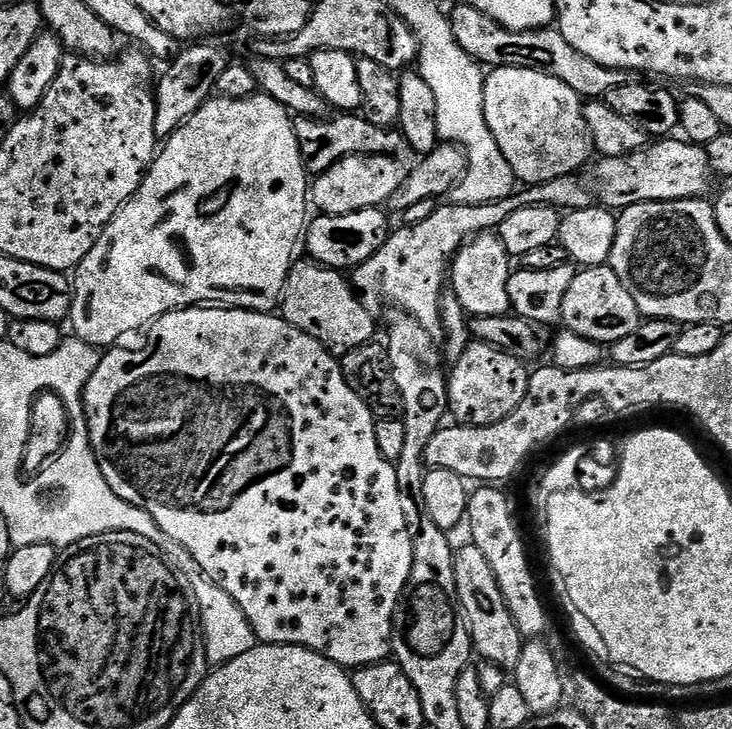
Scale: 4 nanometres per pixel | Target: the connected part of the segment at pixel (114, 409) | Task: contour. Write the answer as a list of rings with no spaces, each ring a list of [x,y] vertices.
[[[223,306],[180,308],[177,312],[168,312],[165,316],[160,316],[152,321],[147,332],[149,340],[145,348],[132,349],[116,346],[105,351],[100,357],[98,370],[94,370],[94,374],[84,386],[84,417],[88,420],[88,437],[92,443],[92,452],[96,456],[96,461],[106,482],[114,490],[114,494],[118,494],[118,498],[130,502],[134,507],[146,510],[146,514],[150,514],[150,518],[154,518],[154,522],[158,522],[158,526],[162,526],[162,530],[166,530],[166,534],[170,534],[170,538],[174,538],[174,542],[178,542],[178,546],[182,546],[188,551],[190,558],[194,558],[194,562],[198,562],[198,566],[202,566],[205,576],[211,578],[222,590],[226,590],[226,594],[230,594],[230,598],[234,598],[234,602],[238,602],[242,614],[250,622],[259,643],[297,644],[299,648],[309,648],[330,658],[330,662],[340,665],[345,670],[365,668],[368,664],[385,663],[392,656],[392,623],[396,617],[396,607],[400,605],[400,596],[410,578],[412,543],[410,542],[410,530],[406,526],[406,514],[402,514],[402,494],[398,494],[395,463],[382,458],[376,437],[377,419],[366,406],[366,402],[362,402],[362,398],[358,398],[358,394],[354,394],[354,390],[350,390],[344,377],[344,371],[340,369],[340,360],[326,351],[317,340],[310,338],[310,334],[290,326],[290,322],[286,322],[283,315],[272,312],[251,312],[245,308],[225,308]]]

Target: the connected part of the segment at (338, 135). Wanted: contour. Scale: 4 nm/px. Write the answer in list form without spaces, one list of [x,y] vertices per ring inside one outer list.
[[[336,114],[333,120],[324,120],[314,116],[302,116],[295,121],[296,137],[300,147],[300,156],[304,159],[304,166],[309,173],[319,174],[331,165],[336,164],[347,156],[386,156],[395,153],[395,148],[402,144],[402,136],[399,131],[379,128],[370,121],[365,120],[360,114]]]

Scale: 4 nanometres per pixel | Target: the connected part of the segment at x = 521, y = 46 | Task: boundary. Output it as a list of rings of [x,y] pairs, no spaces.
[[[460,2],[448,16],[450,26],[454,30],[456,44],[470,59],[481,66],[494,68],[525,68],[538,70],[542,74],[550,74],[550,78],[558,78],[570,86],[585,101],[599,100],[610,90],[623,84],[633,83],[633,73],[623,72],[617,68],[598,66],[591,58],[586,58],[579,50],[574,50],[566,38],[555,27],[535,28],[529,32],[515,32],[504,28],[494,18],[482,14],[467,2]]]

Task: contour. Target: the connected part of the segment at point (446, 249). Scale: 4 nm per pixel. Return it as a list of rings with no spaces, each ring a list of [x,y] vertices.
[[[573,174],[554,178],[545,184],[533,184],[524,193],[507,196],[504,200],[490,202],[489,204],[453,204],[451,202],[441,203],[426,218],[426,222],[421,224],[410,224],[400,226],[400,229],[393,231],[389,235],[388,241],[383,244],[379,252],[375,252],[365,264],[359,264],[358,267],[351,269],[350,283],[360,300],[366,306],[370,313],[379,313],[379,308],[387,309],[391,306],[393,309],[409,312],[414,319],[425,326],[434,326],[440,324],[440,301],[446,291],[446,277],[450,272],[450,261],[463,244],[467,244],[473,236],[480,235],[481,232],[491,232],[499,229],[510,214],[519,208],[555,208],[557,210],[575,210],[577,208],[591,208],[594,204],[594,192],[591,187],[588,188],[580,181],[579,175]]]

